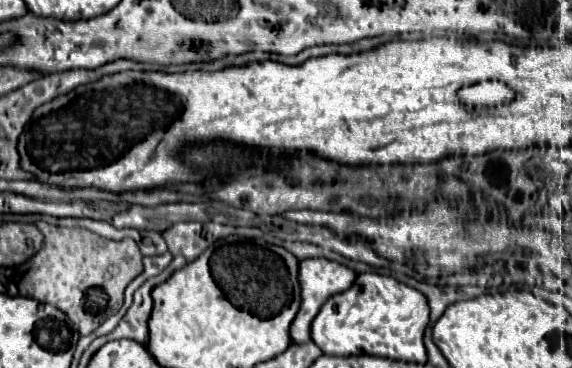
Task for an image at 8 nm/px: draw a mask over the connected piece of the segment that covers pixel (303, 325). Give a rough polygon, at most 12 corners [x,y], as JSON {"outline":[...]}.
{"outline":[[306,258],[298,268],[302,304],[290,324],[292,344],[310,342],[320,306],[352,286],[354,270]]}

